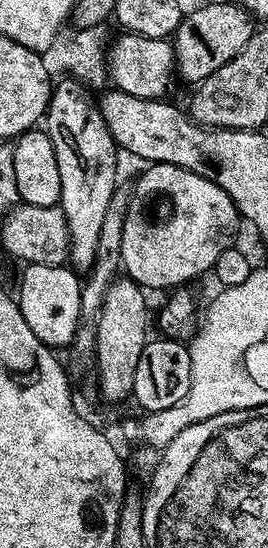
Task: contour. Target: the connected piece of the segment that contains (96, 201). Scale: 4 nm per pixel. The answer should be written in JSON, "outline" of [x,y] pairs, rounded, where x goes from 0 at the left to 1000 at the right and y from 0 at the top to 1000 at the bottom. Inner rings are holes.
{"outline":[[[269,141],[220,144],[187,173],[164,214],[164,234],[194,252],[220,305],[228,361],[216,376],[239,383],[257,423],[257,484],[299,500],[325,498],[354,478],[377,407],[440,341],[437,263],[414,252],[377,199],[336,182],[325,159]]]}

